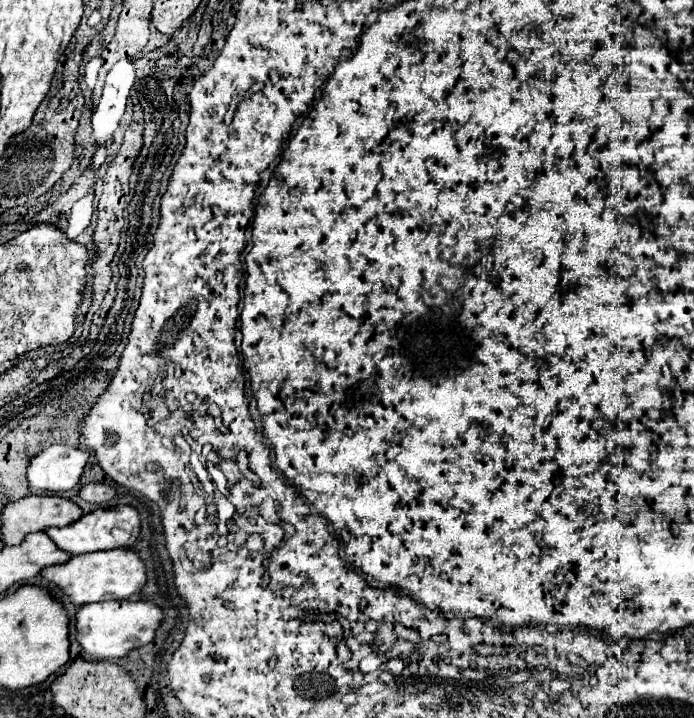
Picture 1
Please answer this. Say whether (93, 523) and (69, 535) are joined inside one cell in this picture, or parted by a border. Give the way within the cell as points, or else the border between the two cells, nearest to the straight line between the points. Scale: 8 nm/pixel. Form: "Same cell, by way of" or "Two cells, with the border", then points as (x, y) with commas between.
Same cell, by way of (82, 532)

